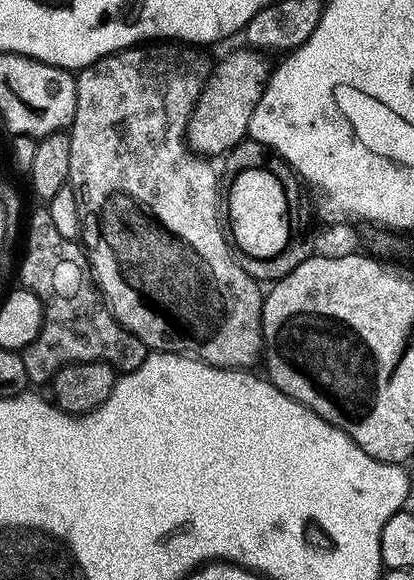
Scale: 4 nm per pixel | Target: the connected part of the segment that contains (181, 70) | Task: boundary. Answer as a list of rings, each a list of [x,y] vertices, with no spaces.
[[[143,42],[133,48],[122,48],[120,52],[110,52],[93,62],[88,68],[78,69],[75,76],[77,106],[75,117],[69,129],[69,187],[79,198],[79,215],[83,217],[81,243],[87,253],[87,263],[91,265],[91,275],[106,305],[125,330],[129,330],[148,348],[157,352],[177,352],[204,360],[215,368],[250,369],[251,364],[260,363],[265,352],[263,343],[263,297],[264,289],[260,281],[254,280],[237,259],[228,233],[219,225],[221,220],[221,188],[219,180],[211,169],[212,161],[192,152],[187,146],[187,123],[195,103],[203,92],[208,76],[211,75],[212,61],[202,56],[198,47],[186,42]]]

